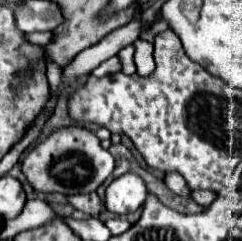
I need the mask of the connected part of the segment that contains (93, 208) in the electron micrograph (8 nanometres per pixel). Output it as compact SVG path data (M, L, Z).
M93 193L93 195L79 195L79 197L73 195L73 197L67 197L67 201L69 201L75 209L79 209L79 211L83 211L83 213L95 217L95 219L99 219L101 213L107 211L97 193Z

